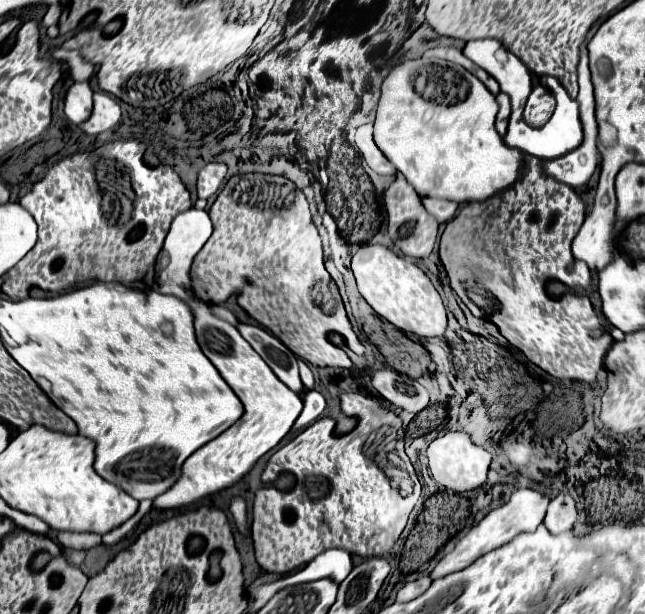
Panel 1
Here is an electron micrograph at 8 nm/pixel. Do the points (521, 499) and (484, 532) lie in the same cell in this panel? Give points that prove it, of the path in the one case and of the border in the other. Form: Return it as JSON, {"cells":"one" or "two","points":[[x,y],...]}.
{"cells":"one","points":[[508,522]]}

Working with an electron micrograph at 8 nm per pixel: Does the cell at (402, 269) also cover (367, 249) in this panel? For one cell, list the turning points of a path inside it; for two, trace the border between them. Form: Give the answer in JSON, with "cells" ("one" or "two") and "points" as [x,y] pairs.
{"cells":"one","points":[[386,259]]}

